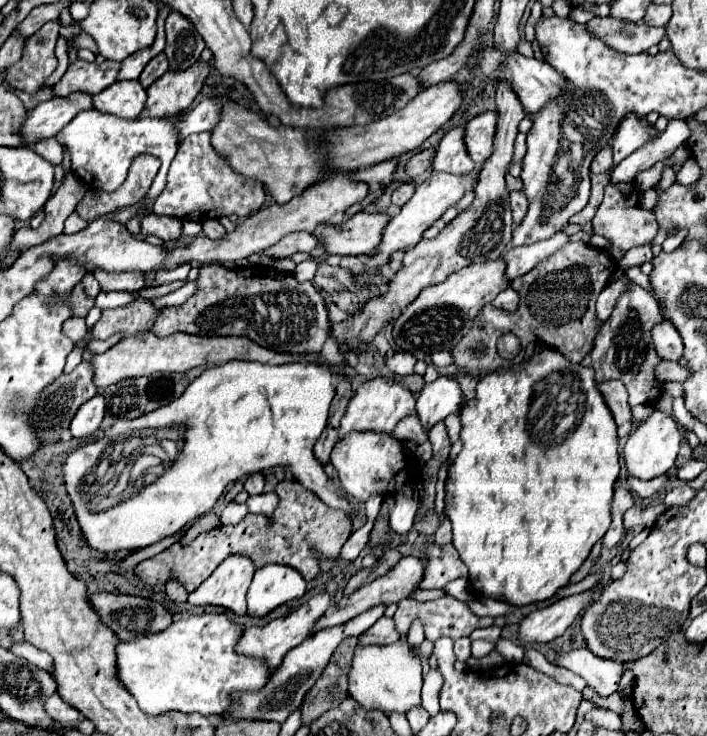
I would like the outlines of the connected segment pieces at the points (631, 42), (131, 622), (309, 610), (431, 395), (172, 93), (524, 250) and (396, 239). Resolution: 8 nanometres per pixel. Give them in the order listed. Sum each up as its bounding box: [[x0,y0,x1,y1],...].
[[584,15,664,53],[90,593,174,641],[236,593,334,669],[416,375,462,427],[140,61,212,117],[504,231,570,279],[366,167,480,273]]

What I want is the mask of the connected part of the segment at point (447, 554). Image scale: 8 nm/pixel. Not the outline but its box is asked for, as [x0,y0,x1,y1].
[422,545,468,589]

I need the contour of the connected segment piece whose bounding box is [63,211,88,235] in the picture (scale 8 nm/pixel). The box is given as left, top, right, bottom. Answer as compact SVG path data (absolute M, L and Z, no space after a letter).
M74 211L74 213L66 219L66 227L64 227L63 233L68 235L78 233L78 231L84 229L86 225L88 225L88 223Z

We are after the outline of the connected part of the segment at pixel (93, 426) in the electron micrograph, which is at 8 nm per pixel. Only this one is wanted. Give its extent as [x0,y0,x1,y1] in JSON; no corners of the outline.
[70,395,106,439]

